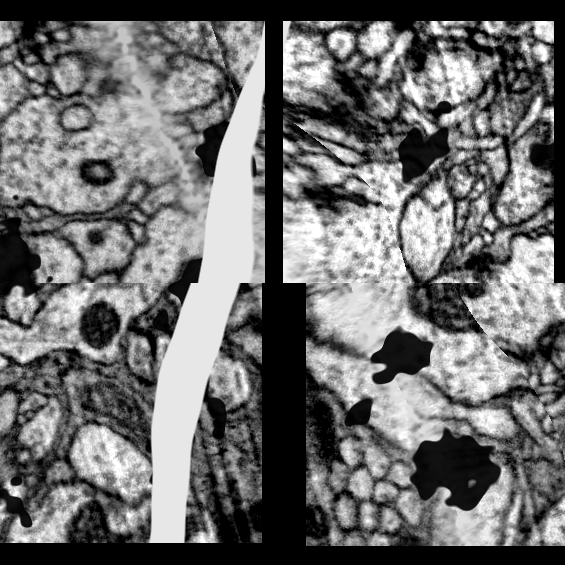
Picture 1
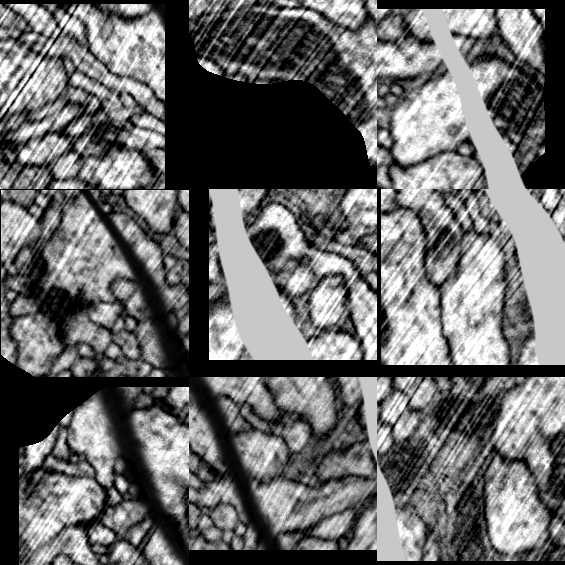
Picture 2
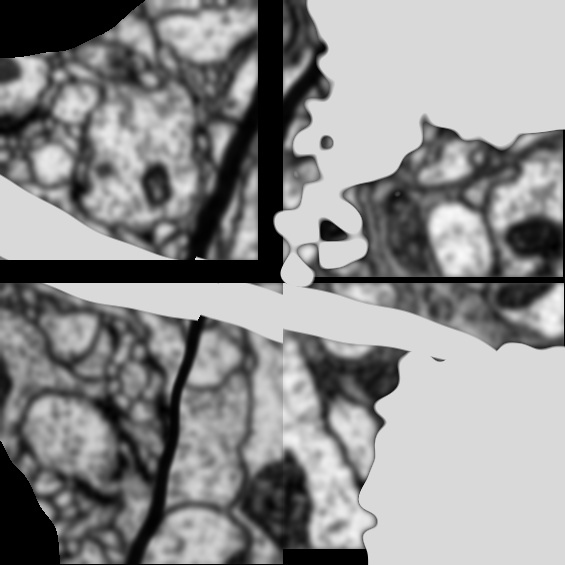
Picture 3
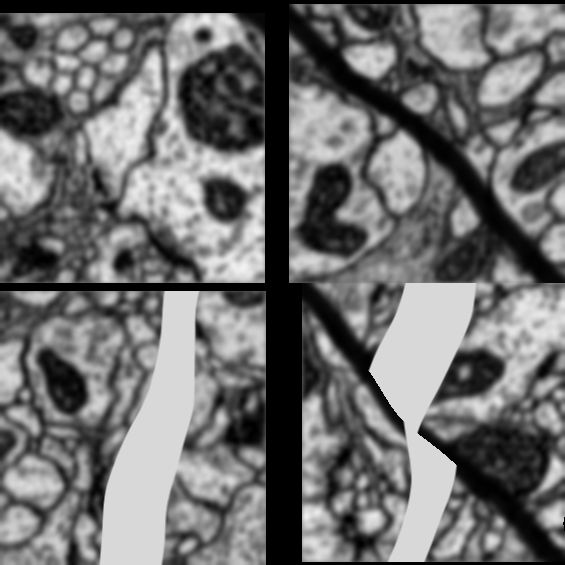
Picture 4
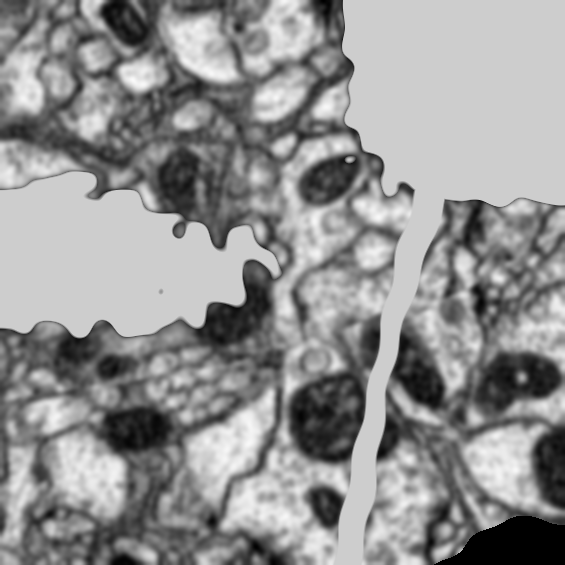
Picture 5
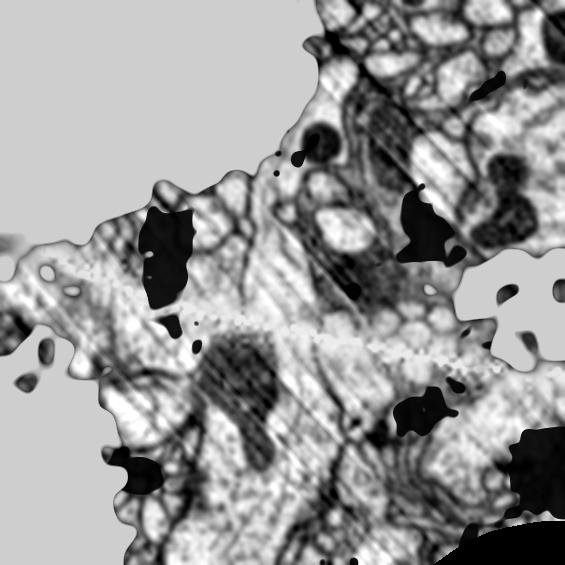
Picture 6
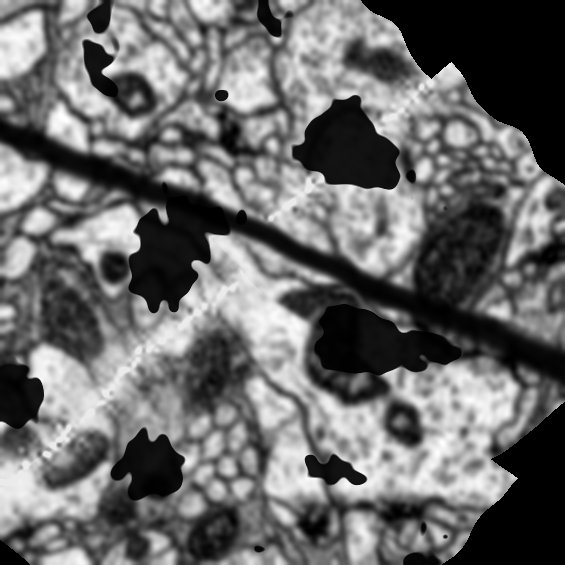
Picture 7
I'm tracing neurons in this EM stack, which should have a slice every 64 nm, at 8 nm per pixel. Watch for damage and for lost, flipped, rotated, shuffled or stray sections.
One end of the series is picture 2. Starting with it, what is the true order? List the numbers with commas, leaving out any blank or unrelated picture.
2, 1, 3, 6, 7, 4, 5

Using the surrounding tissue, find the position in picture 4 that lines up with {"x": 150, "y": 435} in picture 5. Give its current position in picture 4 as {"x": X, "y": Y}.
{"x": 50, "y": 118}

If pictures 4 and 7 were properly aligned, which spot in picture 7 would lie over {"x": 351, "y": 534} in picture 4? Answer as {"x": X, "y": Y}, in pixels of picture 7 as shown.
{"x": 487, "y": 361}

